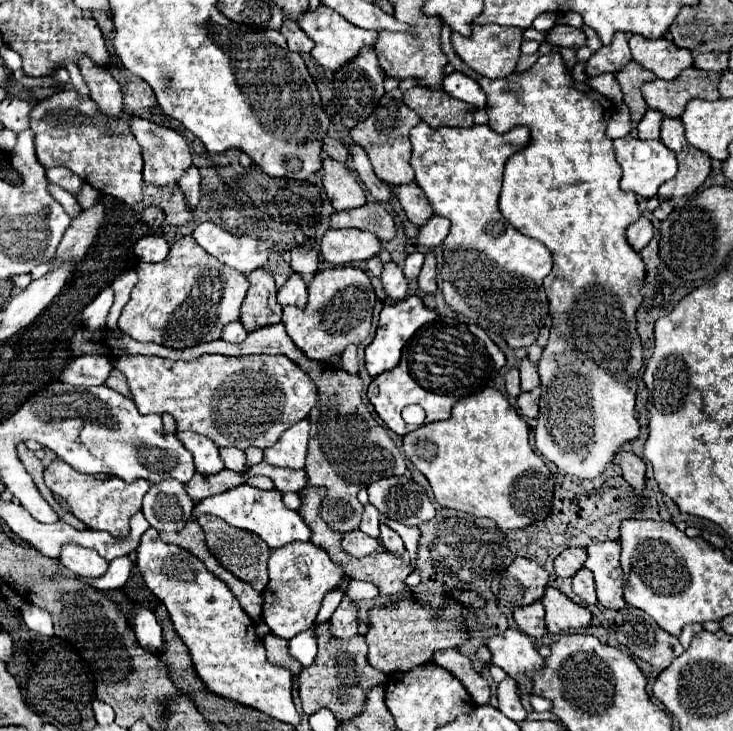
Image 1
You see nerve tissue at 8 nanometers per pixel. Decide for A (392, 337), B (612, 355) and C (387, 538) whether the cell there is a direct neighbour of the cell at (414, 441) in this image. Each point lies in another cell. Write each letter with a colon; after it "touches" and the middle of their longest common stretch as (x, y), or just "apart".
A: apart
B: touches (542, 456)
C: apart

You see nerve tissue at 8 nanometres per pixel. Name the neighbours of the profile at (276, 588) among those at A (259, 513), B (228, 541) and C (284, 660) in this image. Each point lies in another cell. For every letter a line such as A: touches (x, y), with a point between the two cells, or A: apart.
A: touches (289, 543)
B: touches (268, 571)
C: touches (279, 636)

